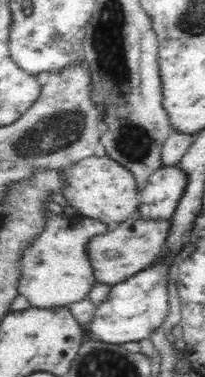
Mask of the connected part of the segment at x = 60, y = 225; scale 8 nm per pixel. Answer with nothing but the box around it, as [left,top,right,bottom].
[17,214,107,308]

